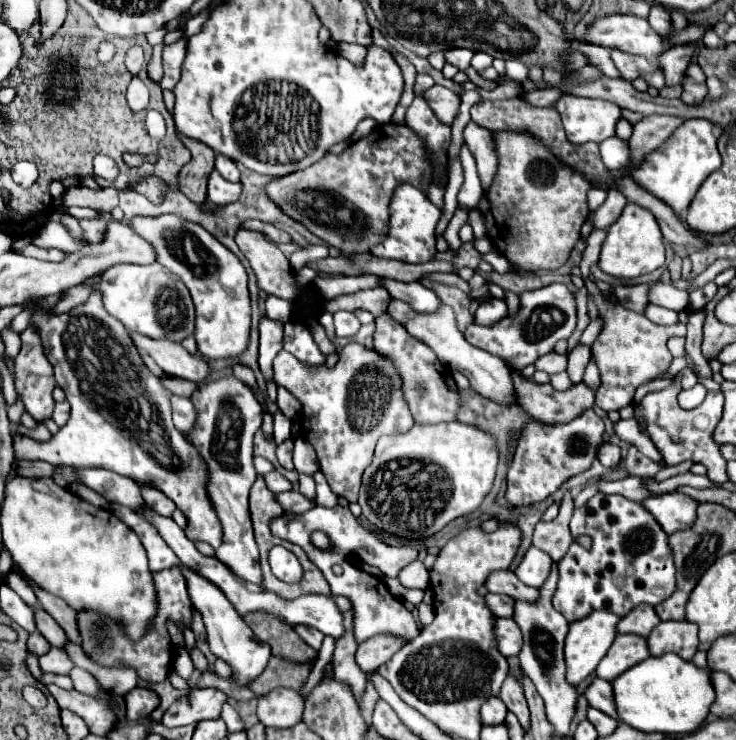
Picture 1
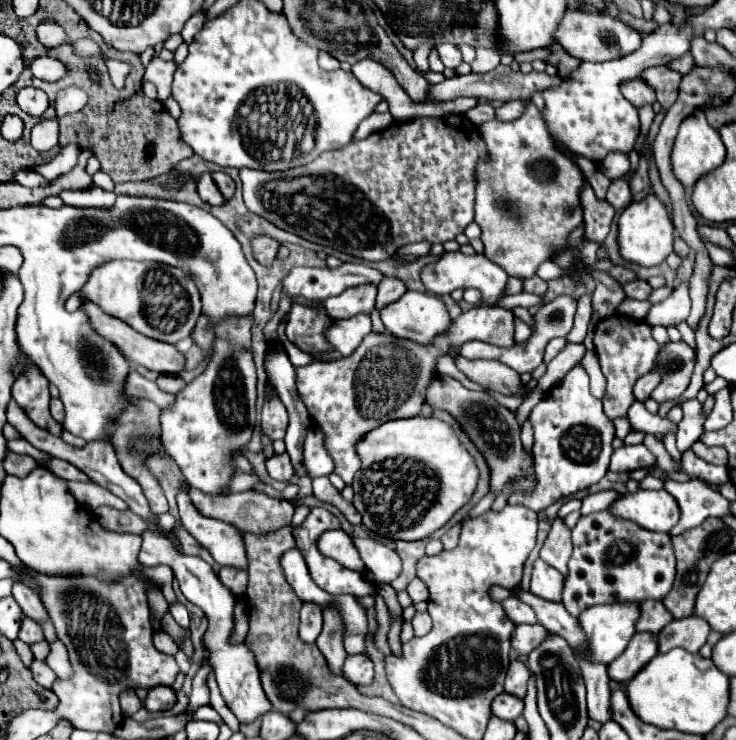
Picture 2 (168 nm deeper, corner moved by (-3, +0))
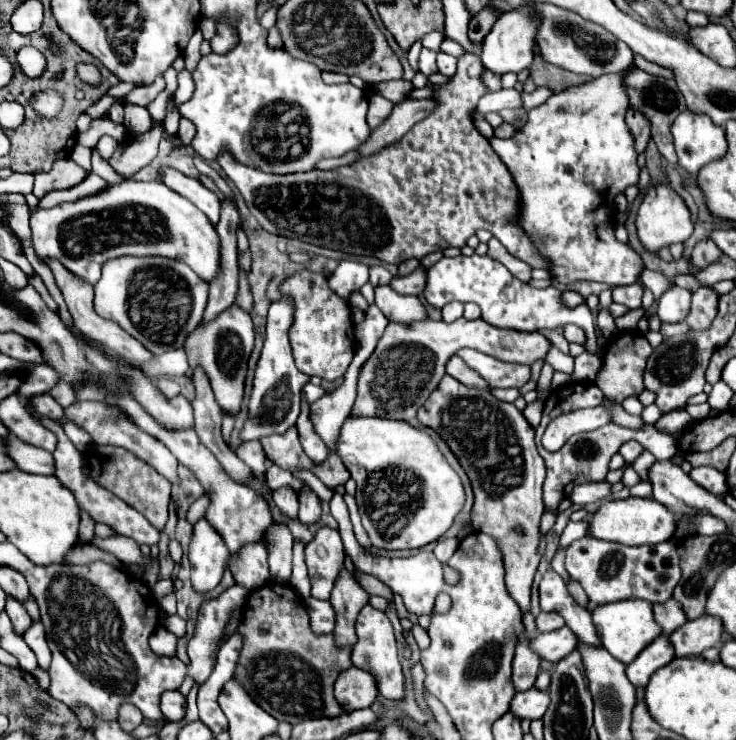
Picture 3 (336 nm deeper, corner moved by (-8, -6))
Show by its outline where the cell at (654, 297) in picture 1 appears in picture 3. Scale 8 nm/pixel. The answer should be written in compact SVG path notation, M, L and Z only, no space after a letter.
M639 283L623 285L623 287L613 287L613 301L615 303L623 303L629 309L637 309L639 307L639 299L641 299Z

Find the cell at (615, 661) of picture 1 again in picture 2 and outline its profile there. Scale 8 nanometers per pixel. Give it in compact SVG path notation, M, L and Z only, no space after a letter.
M636 633L622 657L608 665L608 673L618 683L628 683L654 655L658 655L658 639L652 633Z

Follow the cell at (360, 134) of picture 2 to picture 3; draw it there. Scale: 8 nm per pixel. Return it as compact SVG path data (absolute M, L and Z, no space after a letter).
M373 95L369 97L369 113L367 113L367 123L371 129L379 127L393 111L393 103L387 101L385 97L381 95Z

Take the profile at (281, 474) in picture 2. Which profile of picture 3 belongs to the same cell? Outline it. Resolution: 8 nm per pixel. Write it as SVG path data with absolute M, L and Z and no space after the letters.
M283 485L279 489L273 491L273 499L277 503L277 507L289 515L289 517L297 517L297 509L299 509L299 501L297 501L297 493L293 487Z

